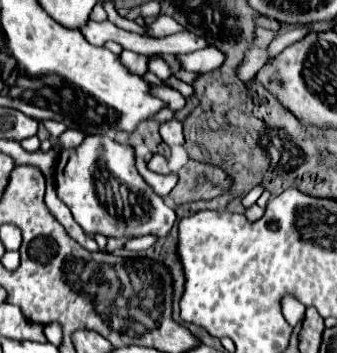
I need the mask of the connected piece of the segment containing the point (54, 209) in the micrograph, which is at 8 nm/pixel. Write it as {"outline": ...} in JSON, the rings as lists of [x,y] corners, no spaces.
{"outline":[[[50,179],[48,185],[46,185],[46,197],[44,197],[44,203],[46,203],[46,209],[52,213],[52,217],[66,229],[66,233],[76,239],[84,249],[88,251],[98,251],[98,245],[92,237],[88,237],[82,227],[78,227],[78,223],[74,221],[74,217],[70,215],[70,209],[58,199],[56,191],[54,191],[54,181]]]}

